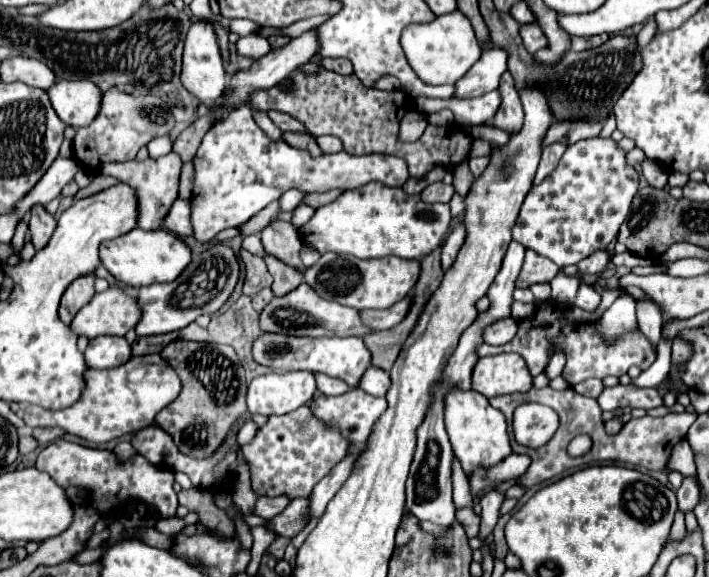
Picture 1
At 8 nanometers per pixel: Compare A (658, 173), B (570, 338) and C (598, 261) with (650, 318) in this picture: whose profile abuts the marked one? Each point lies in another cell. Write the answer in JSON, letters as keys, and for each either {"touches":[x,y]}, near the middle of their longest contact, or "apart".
{"A":"apart","B":{"touches":[646,336]},"C":"apart"}

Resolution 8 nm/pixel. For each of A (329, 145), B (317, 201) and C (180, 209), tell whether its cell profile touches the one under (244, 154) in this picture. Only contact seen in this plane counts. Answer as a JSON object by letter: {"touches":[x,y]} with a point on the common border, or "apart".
{"A":{"touches":[332,153]},"B":{"touches":[325,192]},"C":{"touches":[190,216]}}

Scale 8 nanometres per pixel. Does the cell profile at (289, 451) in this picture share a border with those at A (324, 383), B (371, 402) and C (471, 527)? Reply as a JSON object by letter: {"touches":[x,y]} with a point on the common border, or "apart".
{"A":"apart","B":{"touches":[329,424]},"C":"apart"}

